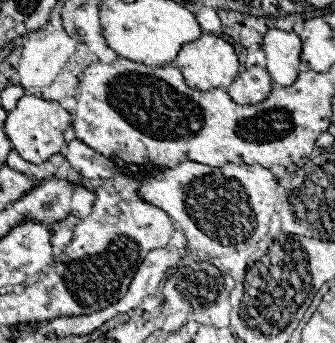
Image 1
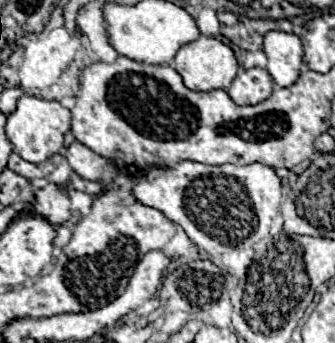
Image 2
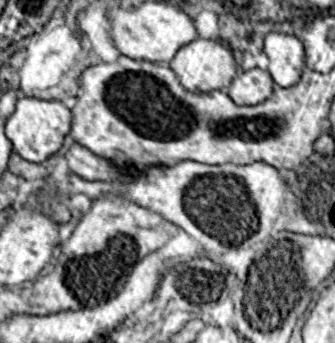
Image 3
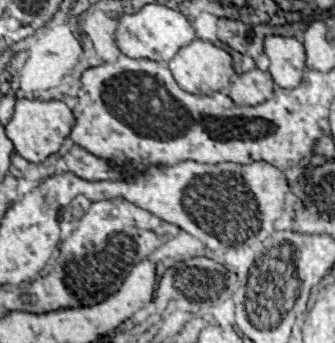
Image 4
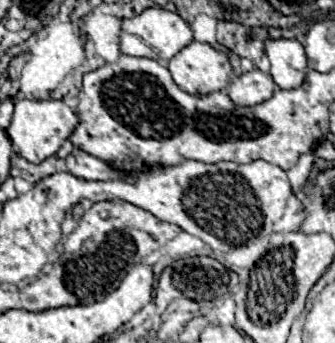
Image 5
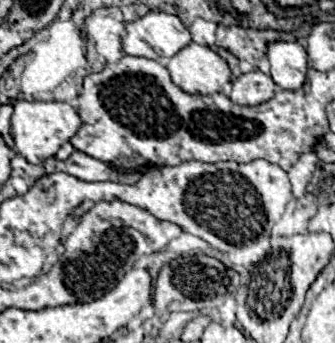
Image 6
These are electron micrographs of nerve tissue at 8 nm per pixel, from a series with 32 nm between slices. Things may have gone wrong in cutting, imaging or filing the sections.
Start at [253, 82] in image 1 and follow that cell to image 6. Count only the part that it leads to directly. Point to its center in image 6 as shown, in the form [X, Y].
[253, 89]

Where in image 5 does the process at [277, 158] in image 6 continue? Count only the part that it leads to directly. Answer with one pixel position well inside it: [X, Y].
[133, 113]

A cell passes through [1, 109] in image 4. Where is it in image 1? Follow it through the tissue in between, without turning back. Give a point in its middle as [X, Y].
[10, 96]

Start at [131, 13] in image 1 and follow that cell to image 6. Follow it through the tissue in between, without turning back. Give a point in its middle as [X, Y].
[158, 36]

